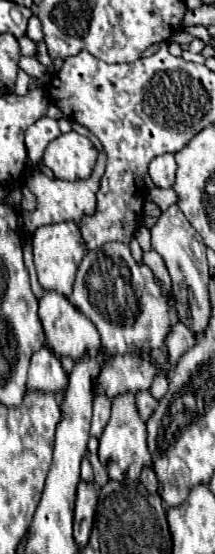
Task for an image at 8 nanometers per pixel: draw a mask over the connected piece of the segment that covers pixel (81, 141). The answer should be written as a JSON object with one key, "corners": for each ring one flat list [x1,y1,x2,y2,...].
{"corners":[[72,130,68,134,60,134,48,144,42,162,54,172,56,178,76,180,90,176,96,166,96,158,98,150,92,140]]}

